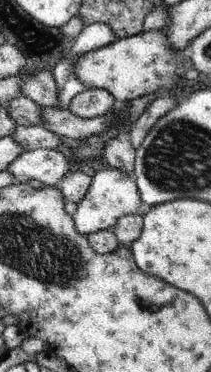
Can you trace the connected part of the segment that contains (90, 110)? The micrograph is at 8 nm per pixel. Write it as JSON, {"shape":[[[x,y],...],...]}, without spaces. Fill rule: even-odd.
{"shape":[[[87,88],[70,101],[68,108],[78,117],[90,119],[104,116],[117,104],[115,97],[106,89]]]}

